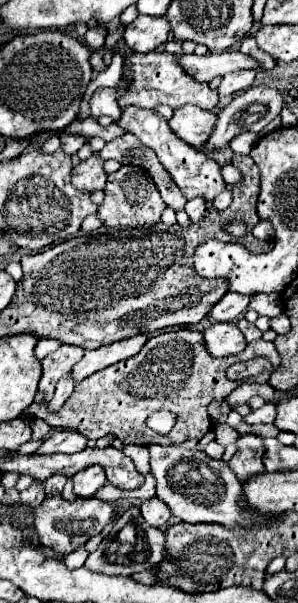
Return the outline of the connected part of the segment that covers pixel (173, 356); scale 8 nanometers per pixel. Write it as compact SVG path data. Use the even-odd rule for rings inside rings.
M162 332L148 338L146 346L132 360L108 366L78 382L72 396L58 412L48 410L48 404L34 402L22 412L22 416L26 414L32 418L40 418L52 428L76 430L92 440L98 440L102 436L114 436L124 444L176 444L184 448L196 448L198 440L212 428L206 406L212 400L224 400L238 386L238 382L230 382L226 378L226 368L234 362L244 362L256 356L266 356L276 368L280 366L280 356L274 348L274 342L262 340L262 344L248 344L246 350L238 356L210 358L208 350L204 350L204 342L200 342L200 332ZM154 410L172 410L178 414L176 426L170 434L160 436L146 426L146 418Z

